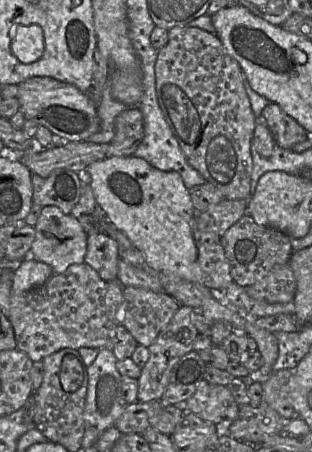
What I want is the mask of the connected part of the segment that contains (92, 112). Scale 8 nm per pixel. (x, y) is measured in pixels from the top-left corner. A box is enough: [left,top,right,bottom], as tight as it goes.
[16,77,100,142]

